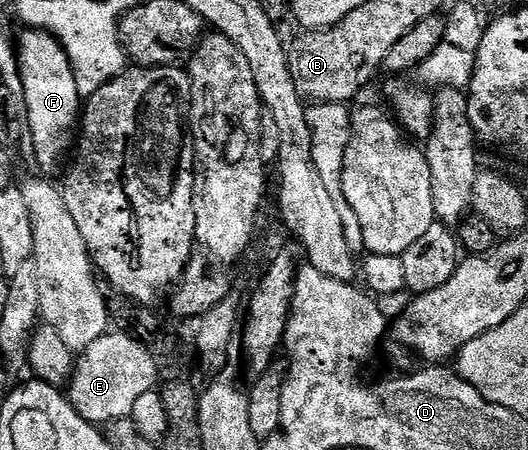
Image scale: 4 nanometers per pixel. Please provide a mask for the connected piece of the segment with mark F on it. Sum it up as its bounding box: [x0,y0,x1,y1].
[17,29,81,177]

